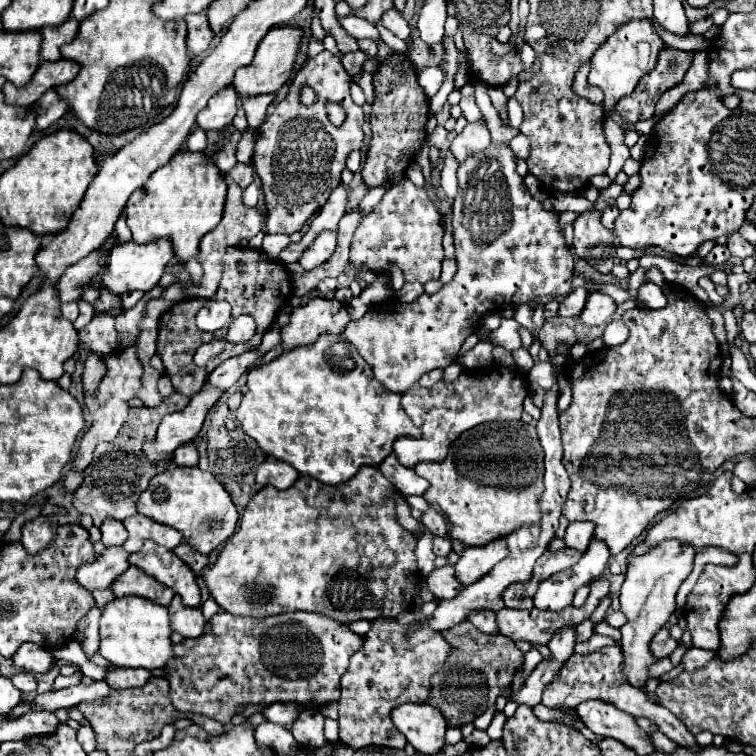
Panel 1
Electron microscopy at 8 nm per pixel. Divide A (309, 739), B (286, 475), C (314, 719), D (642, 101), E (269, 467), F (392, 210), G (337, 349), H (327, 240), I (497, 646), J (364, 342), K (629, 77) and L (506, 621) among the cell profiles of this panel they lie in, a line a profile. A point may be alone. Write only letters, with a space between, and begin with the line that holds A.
A C
B E
D
F
G
H
I
J
K
L

